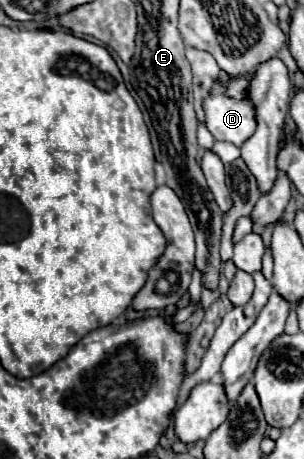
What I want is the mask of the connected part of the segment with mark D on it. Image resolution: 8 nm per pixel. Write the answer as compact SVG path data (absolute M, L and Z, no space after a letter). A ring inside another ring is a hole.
M241 73L241 75L229 75L227 79L225 77L215 79L209 95L203 99L203 111L205 111L205 127L215 137L215 141L229 141L229 143L241 147L255 133L257 121L255 121L255 107L253 107L251 95L249 95L249 87L245 89L243 99L235 99L235 97L227 95L227 83L237 77L243 77L247 81L247 85L253 81L253 73Z

